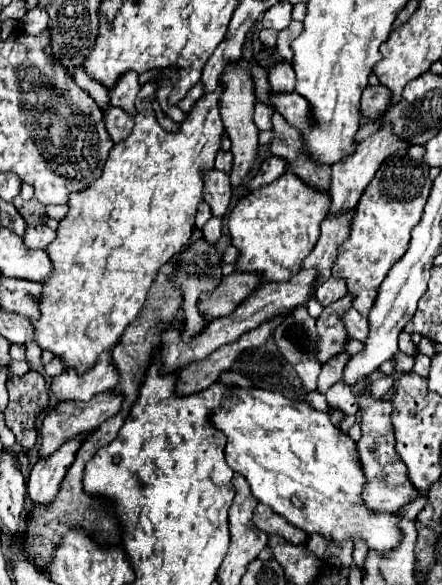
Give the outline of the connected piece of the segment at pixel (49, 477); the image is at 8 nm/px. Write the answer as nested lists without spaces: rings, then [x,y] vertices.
[[[69,441],[69,445],[63,445],[57,453],[53,453],[53,457],[45,461],[37,461],[33,465],[27,481],[29,499],[33,505],[49,505],[57,497],[59,485],[69,465],[73,463],[79,445],[81,441]]]

